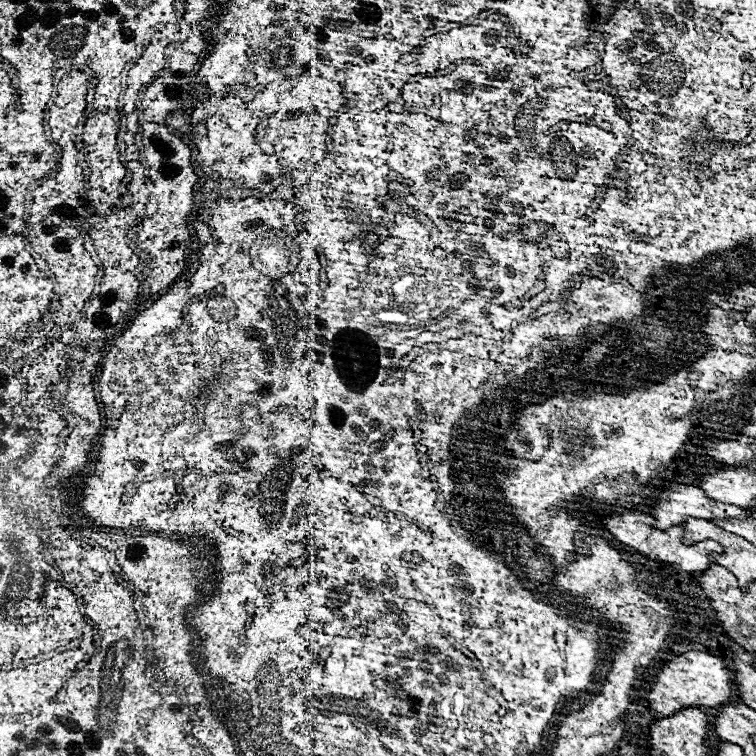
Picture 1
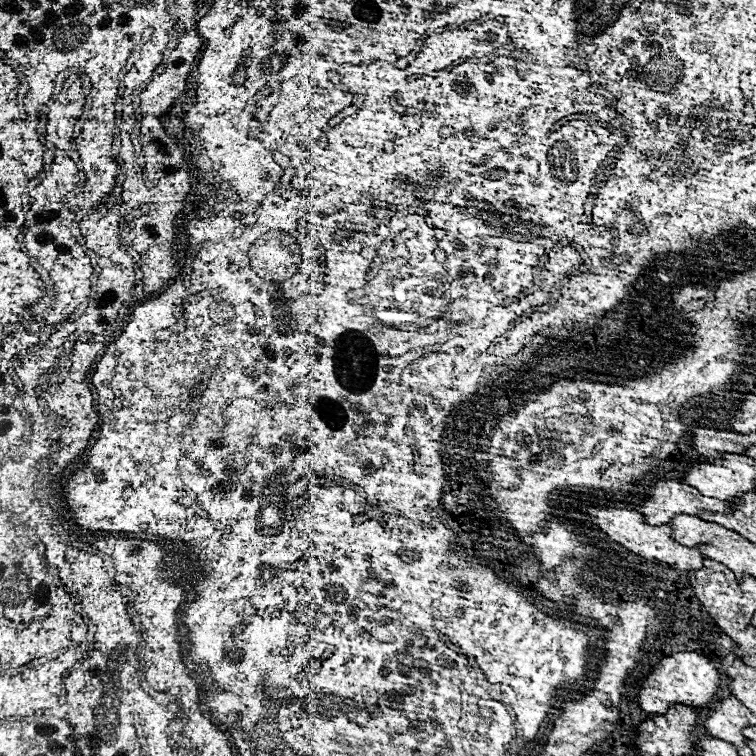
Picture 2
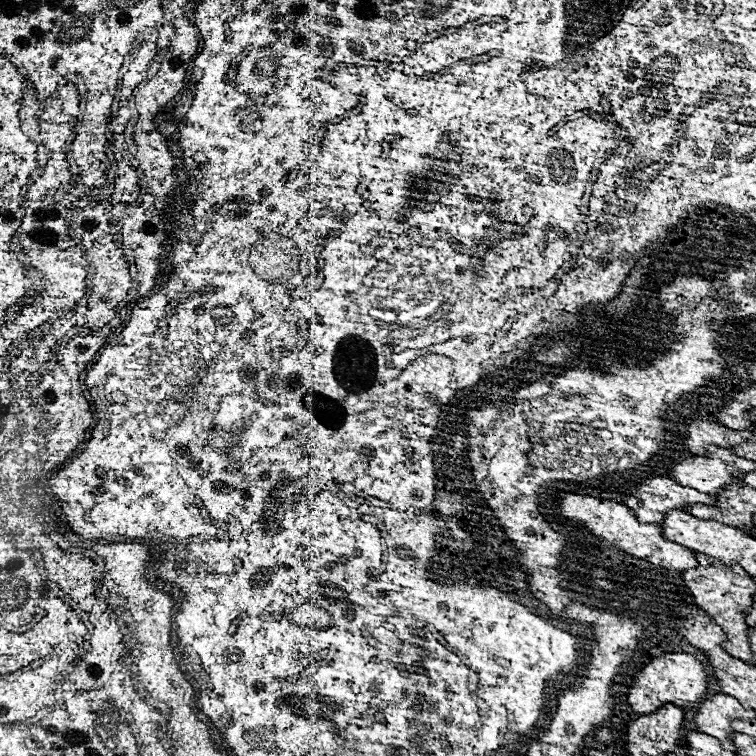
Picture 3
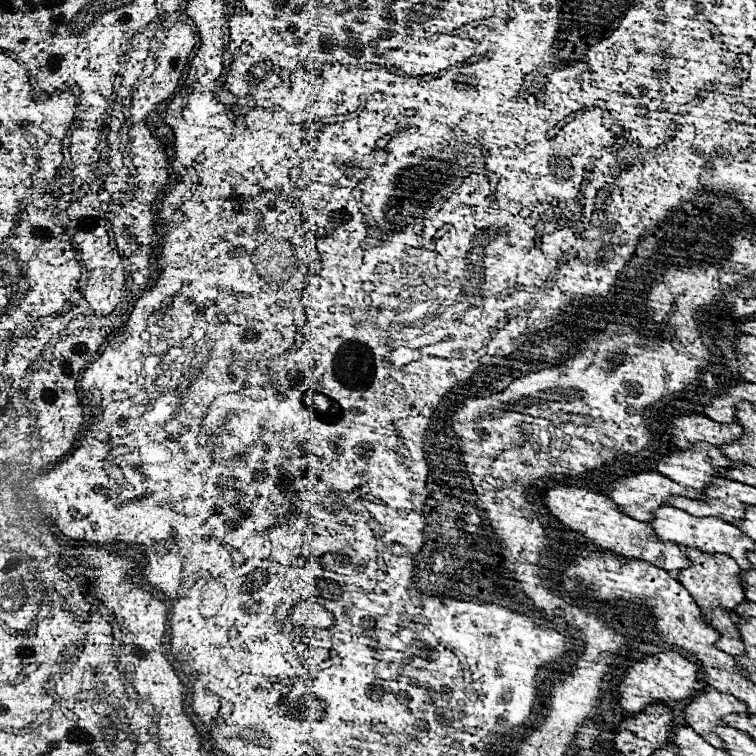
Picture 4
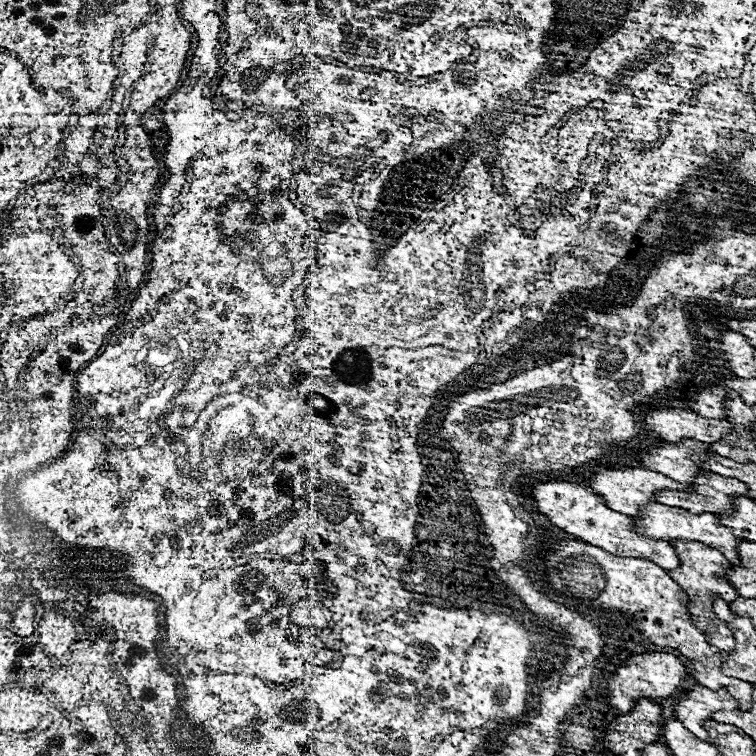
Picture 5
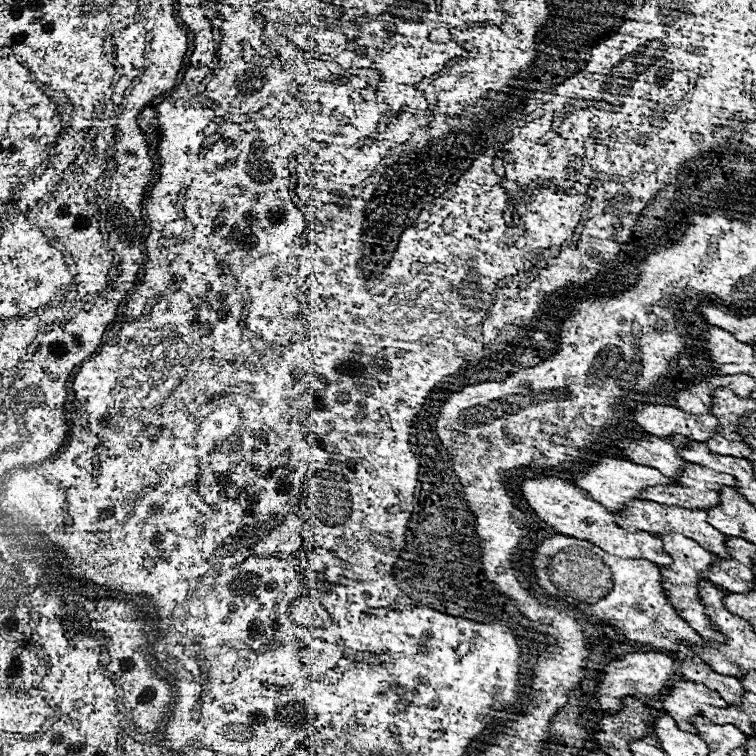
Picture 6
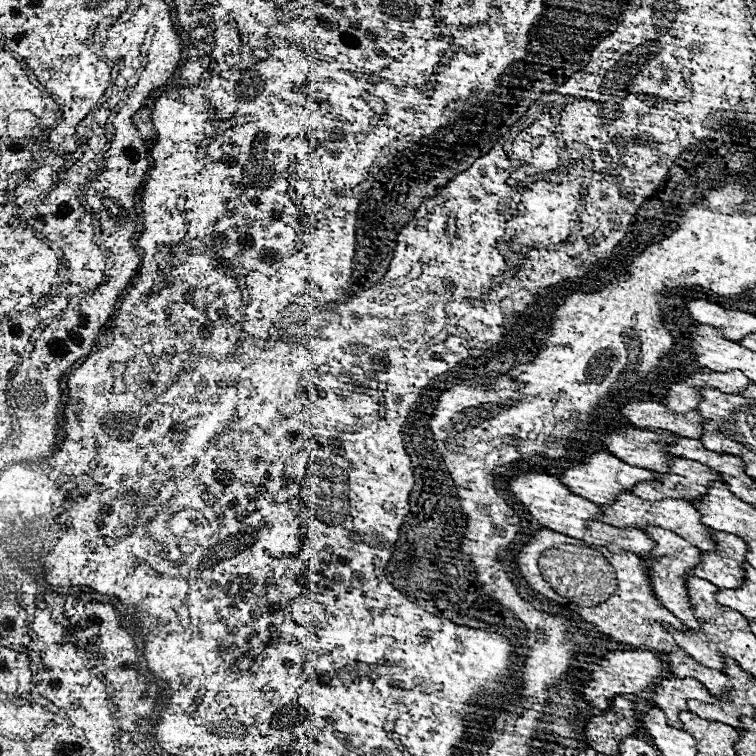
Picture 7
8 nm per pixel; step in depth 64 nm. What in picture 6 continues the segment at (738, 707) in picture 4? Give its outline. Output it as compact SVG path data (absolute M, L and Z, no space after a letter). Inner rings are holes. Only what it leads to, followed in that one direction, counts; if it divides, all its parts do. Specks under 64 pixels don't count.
M674 682L662 700L666 714L672 716L684 732L694 734L698 734L698 730L692 724L692 716L700 714L700 706L728 706L718 692L712 692L704 684L696 682Z

